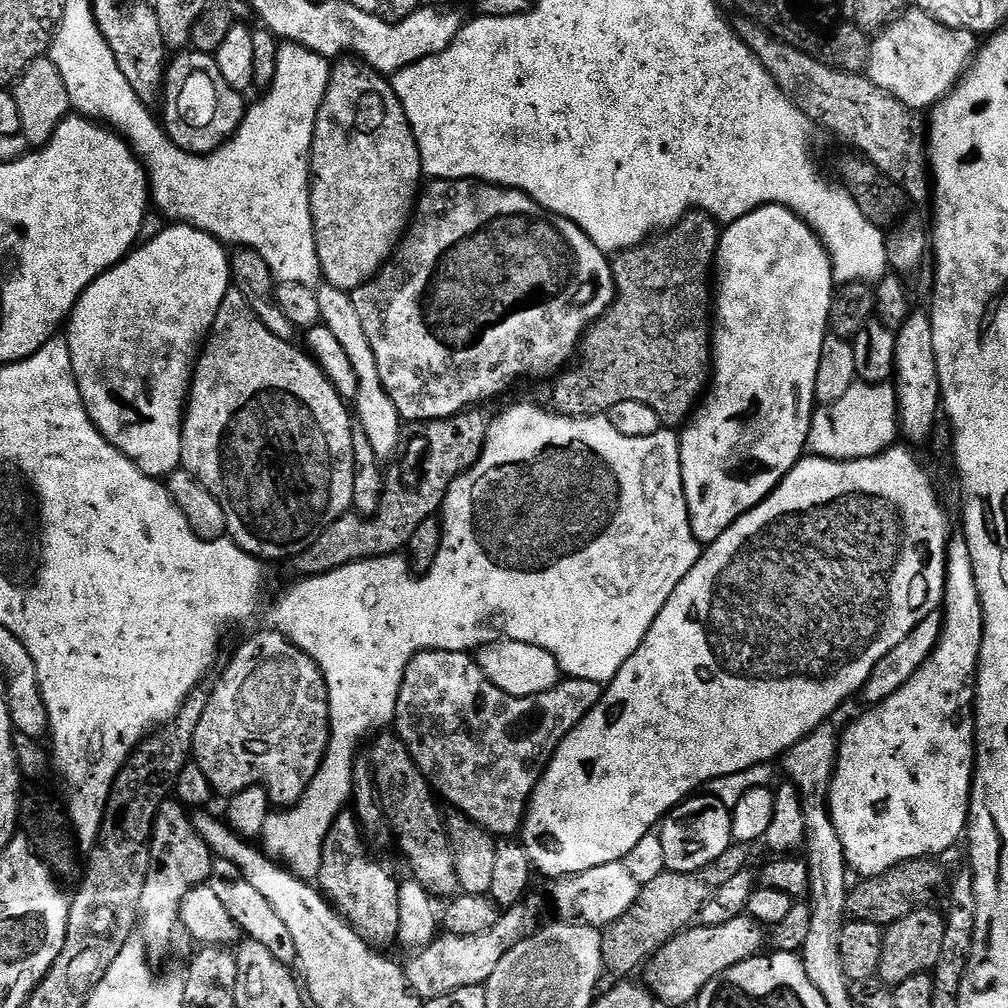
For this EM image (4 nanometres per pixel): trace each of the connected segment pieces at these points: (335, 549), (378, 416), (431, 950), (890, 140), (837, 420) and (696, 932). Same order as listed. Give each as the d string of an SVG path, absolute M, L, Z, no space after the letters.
M465 410L445 420L409 423L406 443L395 461L396 468L387 469L384 497L378 510L367 518L359 514L338 518L338 522L331 524L314 546L295 557L294 564L300 571L299 575L321 576L364 560L392 558L399 548L400 551L407 549L410 538L414 538L414 530L443 509L452 483L479 462L484 453L489 423L489 417L484 417L480 410Z
M325 283L317 291L316 297L323 323L338 337L338 342L345 347L346 354L349 355L350 362L354 365L354 372L358 374L358 394L354 401L354 412L358 417L358 423L366 430L366 436L370 438L370 446L374 446L376 457L381 462L388 462L388 459L391 461L402 448L402 417L394 406L390 394L384 389L378 362L374 358L374 350L370 346L370 338L366 338L366 330L362 326L362 318L358 318L358 310L354 310L351 295L338 290L330 283Z
M508 914L497 922L486 934L477 936L449 936L441 934L435 942L421 948L409 964L406 964L408 987L420 997L421 1001L437 1000L454 990L479 988L487 985L490 974L498 962L511 950L517 941L525 939L529 931L528 920L524 916Z
M751 18L741 19L741 24L735 25L736 35L739 36L753 54L762 62L762 66L774 78L774 82L806 114L812 119L813 125L825 128L828 132L833 132L840 140L845 140L852 148L857 148L859 155L873 164L883 176L890 178L904 192L909 201L920 204L924 199L927 201L930 196L930 172L926 167L926 128L923 123L919 124L915 120L913 113L898 98L886 94L874 82L869 80L867 75L859 72L839 72L830 66L823 64L817 57L806 54L801 48L797 48L795 43L787 39L779 40L776 36L771 36L767 27L761 26Z
M858 382L854 386L850 386L850 390L839 402L827 405L823 410L813 411L806 448L811 455L824 456L827 460L861 460L877 456L878 453L893 447L897 443L896 432L898 436L898 405L895 387L891 383L865 384Z
M747 914L734 918L734 922L686 928L670 942L666 942L666 946L662 946L662 950L658 950L656 955L648 961L646 987L657 1001L664 1003L665 1000L668 1004L688 1004L695 996L699 997L703 993L704 987L714 978L718 978L718 974L722 974L730 966L738 966L738 962L746 962L750 958L761 955L765 951L764 944L766 948L765 925L759 924Z

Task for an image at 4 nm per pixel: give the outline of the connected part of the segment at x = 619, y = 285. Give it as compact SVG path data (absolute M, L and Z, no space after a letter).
M693 210L680 219L674 228L669 228L638 245L636 248L627 248L611 261L612 273L616 278L616 301L612 307L592 325L584 334L582 341L582 355L578 363L571 370L565 370L555 377L556 385L552 388L551 407L561 416L603 416L618 402L646 402L654 414L658 414L661 425L683 425L693 415L694 409L701 403L706 389L710 384L712 374L712 334L714 331L714 265L716 263L716 247L720 245L721 225L710 214Z

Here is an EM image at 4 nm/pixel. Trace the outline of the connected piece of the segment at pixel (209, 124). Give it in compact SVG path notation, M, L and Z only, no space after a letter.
M180 50L169 59L164 70L162 105L164 133L182 150L207 156L232 139L246 111L245 97L218 70L215 55L195 50Z

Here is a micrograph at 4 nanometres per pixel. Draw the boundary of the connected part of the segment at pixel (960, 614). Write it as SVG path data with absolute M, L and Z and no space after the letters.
M956 534L948 542L948 570L944 587L944 629L940 635L938 646L930 654L927 662L890 698L882 703L869 707L848 729L843 729L840 737L840 752L836 756L836 773L832 779L832 793L829 796L829 807L832 809L832 821L838 830L838 838L842 838L844 861L848 863L857 877L877 876L907 860L923 860L939 857L939 852L948 852L956 843L961 843L968 826L968 817L972 807L972 775L976 772L976 668L980 664L980 647L984 637L984 611L982 598L978 594L978 582L974 576L975 562L970 558L968 539L963 534Z

